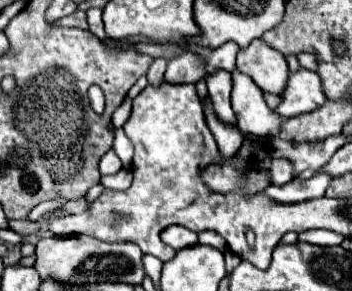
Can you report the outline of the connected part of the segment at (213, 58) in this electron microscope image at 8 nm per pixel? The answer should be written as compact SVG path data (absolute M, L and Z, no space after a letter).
M224 43L218 49L204 49L204 47L188 47L188 49L200 53L206 59L208 73L212 73L220 67L226 69L226 71L232 71L234 65L236 65L236 55L240 51L240 47L236 43Z

